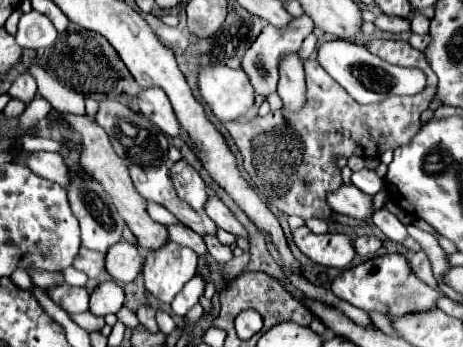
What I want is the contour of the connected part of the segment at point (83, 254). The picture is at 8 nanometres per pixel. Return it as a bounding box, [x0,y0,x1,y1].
[73,249,105,279]

